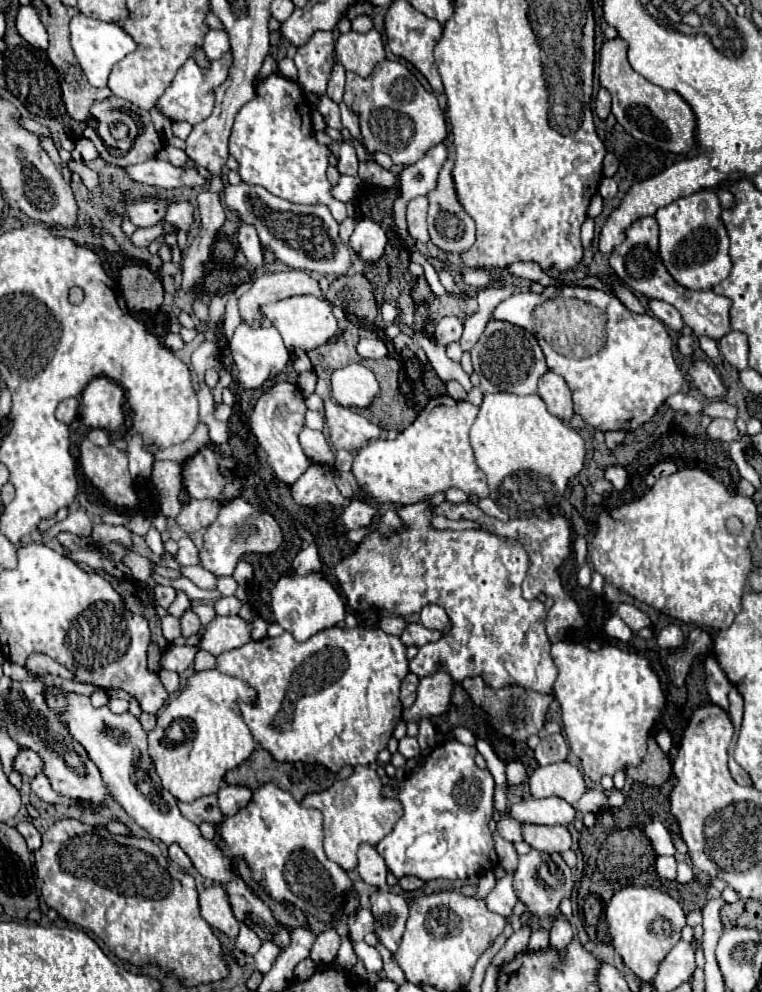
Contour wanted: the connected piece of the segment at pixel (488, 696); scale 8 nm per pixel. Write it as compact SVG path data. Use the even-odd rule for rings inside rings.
M468 677L468 679L462 681L462 687L468 691L472 701L488 713L494 729L498 733L506 735L506 737L512 737L514 741L526 741L530 735L536 735L542 729L544 715L548 711L550 701L552 701L552 695L532 693L532 691L520 689L516 685L510 685L510 687L504 687L504 689L488 689L484 685L482 677L472 677L472 679Z

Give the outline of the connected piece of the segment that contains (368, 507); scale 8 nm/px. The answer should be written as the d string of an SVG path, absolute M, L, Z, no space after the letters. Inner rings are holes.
M352 499L352 503L340 515L340 523L346 529L358 529L358 527L370 525L376 515L378 515L378 509L372 503L364 501L364 499Z

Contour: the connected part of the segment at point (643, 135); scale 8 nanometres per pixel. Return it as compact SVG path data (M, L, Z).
M620 37L606 41L600 49L600 85L612 93L612 115L634 139L676 155L686 155L694 147L696 117L692 107L676 91L664 91L638 75L628 63L628 43Z

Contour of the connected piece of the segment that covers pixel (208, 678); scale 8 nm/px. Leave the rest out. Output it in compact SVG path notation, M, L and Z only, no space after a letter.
M218 669L194 671L186 681L184 691L174 701L170 701L166 709L158 715L156 729L148 733L148 751L152 753L156 773L162 779L162 787L184 803L192 803L204 795L216 793L220 789L220 781L224 779L224 775L230 769L238 767L242 761L246 761L250 753L256 749L256 741L238 709L238 703L256 705L256 701L258 693L238 677L224 675Z

